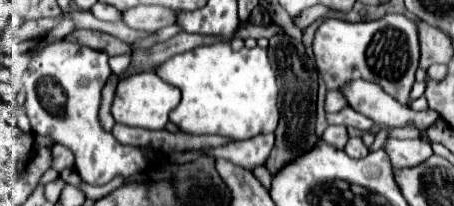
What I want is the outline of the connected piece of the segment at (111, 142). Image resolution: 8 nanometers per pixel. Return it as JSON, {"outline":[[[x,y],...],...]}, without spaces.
{"outline":[[[39,34],[35,38],[35,52],[31,52],[29,68],[23,74],[23,86],[25,86],[25,94],[27,94],[25,110],[27,110],[27,116],[29,116],[31,128],[39,134],[51,136],[57,144],[63,144],[69,150],[73,150],[75,168],[77,168],[79,176],[83,178],[83,182],[87,182],[87,184],[103,186],[109,180],[113,180],[117,174],[129,178],[129,176],[145,170],[149,166],[149,160],[145,158],[141,148],[119,144],[113,138],[113,134],[105,132],[99,124],[97,112],[99,112],[99,102],[101,102],[101,88],[105,86],[107,78],[111,76],[111,68],[107,64],[109,56],[105,52],[97,52],[93,48],[71,42],[67,38],[57,38],[57,40],[51,40],[51,42],[43,44],[45,38],[47,38],[47,34]]]}

